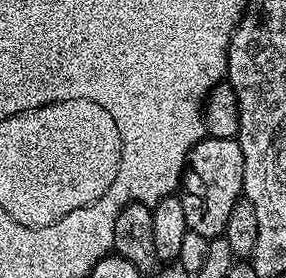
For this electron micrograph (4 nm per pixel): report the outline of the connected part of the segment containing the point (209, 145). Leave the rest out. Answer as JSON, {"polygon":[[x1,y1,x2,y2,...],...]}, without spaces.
{"polygon":[[204,137,191,149,189,170,185,179,195,183,187,192,182,192,183,208,187,230,199,233,209,240,222,236,225,225,229,225,229,213,233,205,243,195,243,178,245,177,245,157,241,153,238,138,212,139]]}

